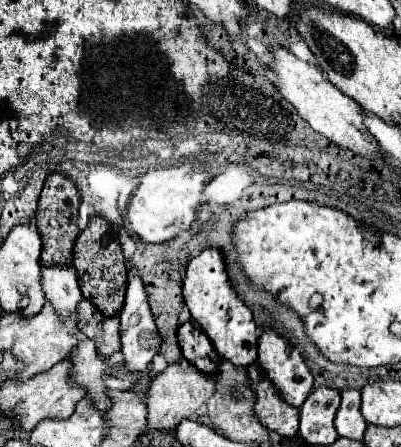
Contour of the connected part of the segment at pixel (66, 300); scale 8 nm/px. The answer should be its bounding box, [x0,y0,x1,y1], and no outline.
[43,264,83,318]

